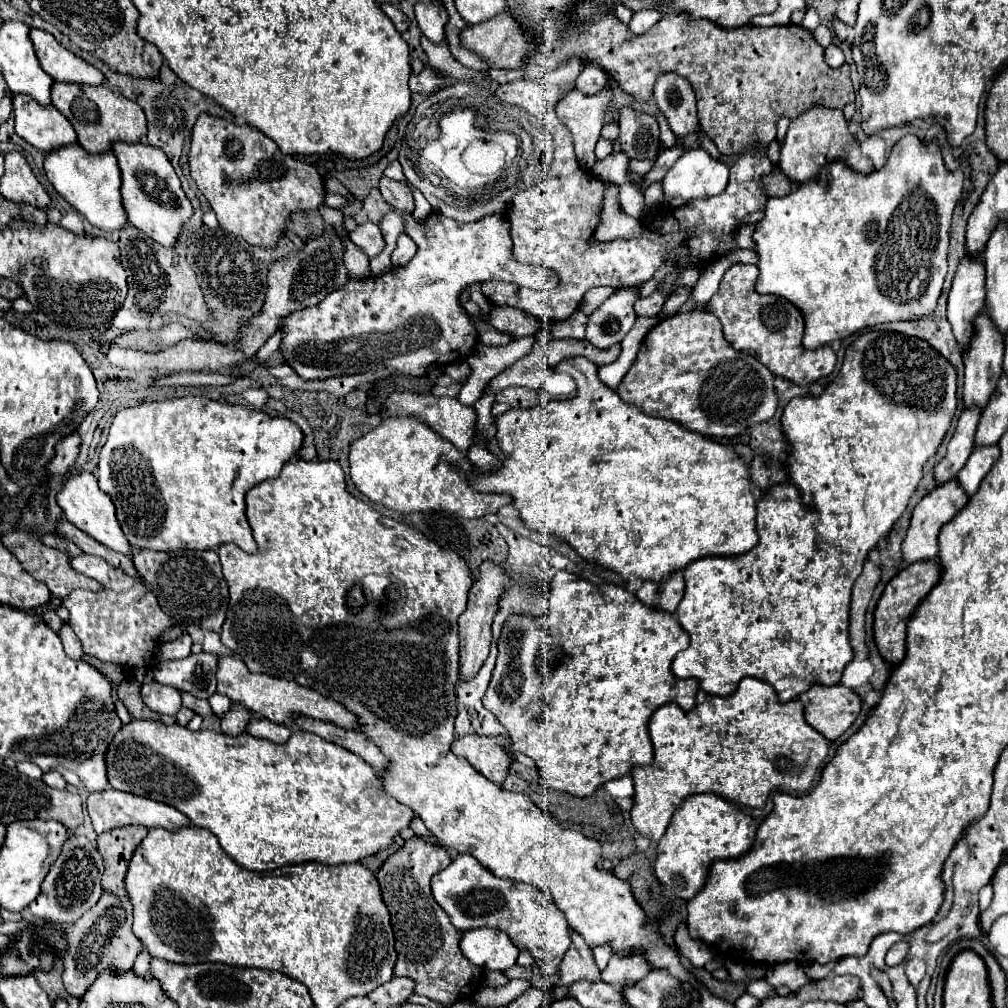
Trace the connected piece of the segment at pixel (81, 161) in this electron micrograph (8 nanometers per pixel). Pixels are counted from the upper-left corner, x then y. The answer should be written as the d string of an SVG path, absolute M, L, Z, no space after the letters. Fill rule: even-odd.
M69 144L45 154L45 176L53 188L93 226L103 230L117 230L127 224L125 210L121 208L121 170L111 152L89 154L79 144Z

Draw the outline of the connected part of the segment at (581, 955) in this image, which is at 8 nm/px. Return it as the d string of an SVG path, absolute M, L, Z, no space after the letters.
M571 932L573 942L569 952L565 952L563 958L563 970L559 972L563 984L573 984L575 980L587 980L587 982L599 982L601 972L593 960L591 948L583 942L583 938L577 932Z

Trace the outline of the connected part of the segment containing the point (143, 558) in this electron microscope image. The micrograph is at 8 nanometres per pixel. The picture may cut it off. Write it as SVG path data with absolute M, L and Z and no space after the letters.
M145 548L135 552L133 564L139 576L151 586L161 610L173 616L175 624L183 628L199 626L203 630L213 630L213 632L221 630L227 612L229 592L215 550L155 552Z

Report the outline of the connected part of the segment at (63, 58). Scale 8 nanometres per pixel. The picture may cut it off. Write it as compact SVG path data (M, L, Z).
M31 28L29 32L31 44L35 48L37 60L41 68L53 78L53 80L63 80L63 82L75 82L75 84L91 84L99 86L103 84L103 74L75 56L73 52L65 50L49 32Z

